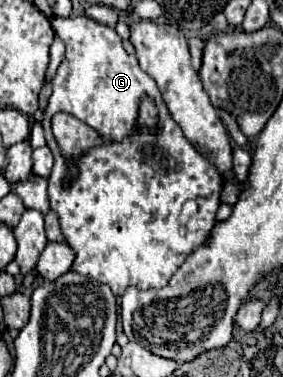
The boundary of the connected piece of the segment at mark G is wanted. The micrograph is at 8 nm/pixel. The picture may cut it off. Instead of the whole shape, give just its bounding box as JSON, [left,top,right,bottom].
[41,17,223,295]

